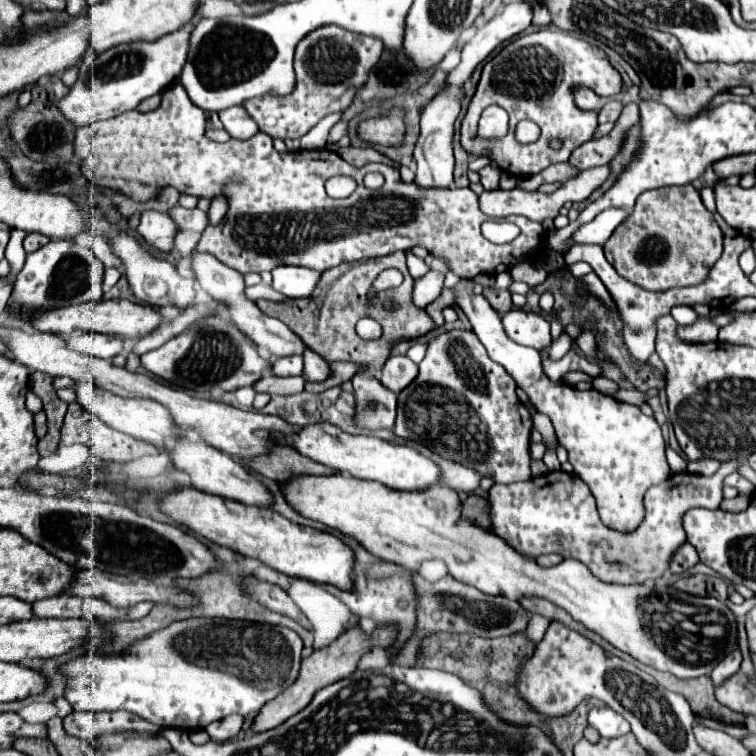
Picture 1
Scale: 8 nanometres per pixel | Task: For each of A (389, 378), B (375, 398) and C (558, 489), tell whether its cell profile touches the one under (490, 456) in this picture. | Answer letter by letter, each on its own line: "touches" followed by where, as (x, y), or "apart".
A: touches (412, 380)
B: touches (395, 411)
C: touches (513, 482)

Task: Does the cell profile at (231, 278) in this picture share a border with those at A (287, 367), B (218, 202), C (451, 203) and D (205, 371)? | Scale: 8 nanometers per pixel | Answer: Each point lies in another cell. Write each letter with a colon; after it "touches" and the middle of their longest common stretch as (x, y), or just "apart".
A: touches (287, 356)
B: apart
C: touches (220, 261)
D: touches (246, 333)

